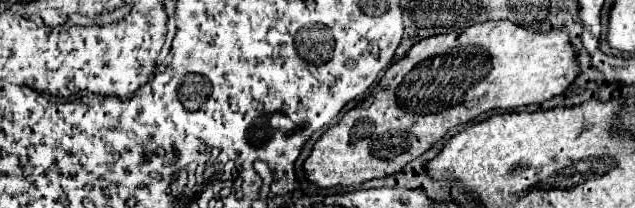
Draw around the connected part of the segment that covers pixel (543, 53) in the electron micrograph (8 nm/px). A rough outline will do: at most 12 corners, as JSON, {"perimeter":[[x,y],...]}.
{"perimeter":[[563,30],[417,42],[315,144],[309,182],[401,172],[579,76]]}

